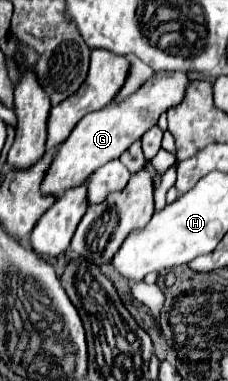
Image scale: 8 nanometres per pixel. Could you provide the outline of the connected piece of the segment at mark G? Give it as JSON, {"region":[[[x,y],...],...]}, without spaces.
{"region":[[[165,71],[155,73],[149,83],[141,85],[133,95],[125,97],[121,103],[109,103],[107,107],[93,111],[77,123],[71,135],[59,145],[59,153],[49,167],[41,189],[49,195],[59,197],[71,187],[85,183],[87,177],[97,171],[101,165],[119,159],[121,153],[139,141],[151,127],[157,125],[157,119],[167,113],[171,107],[177,107],[185,97],[185,87],[189,85],[189,77],[183,71]]]}

